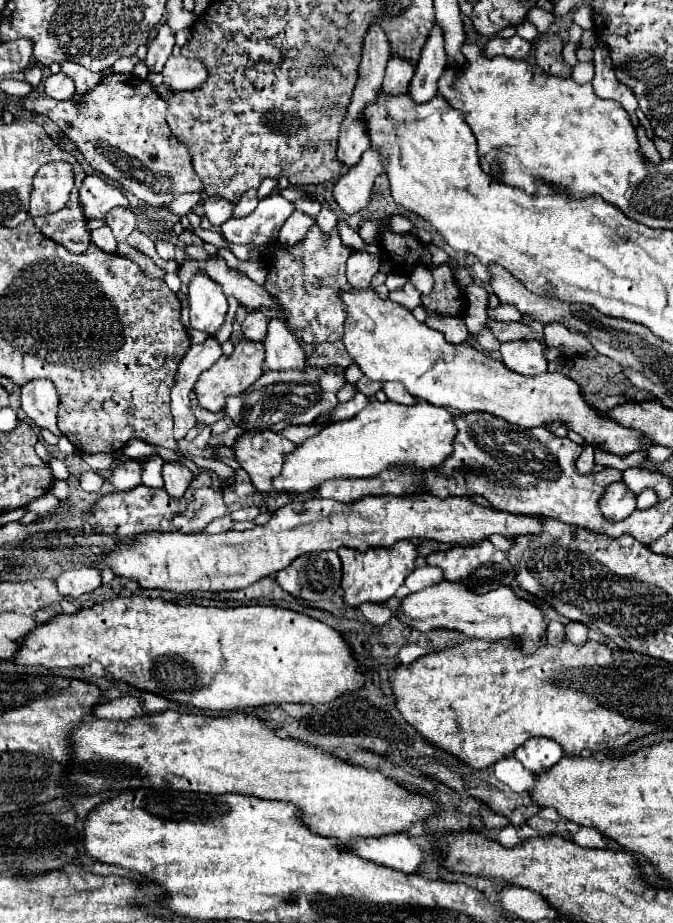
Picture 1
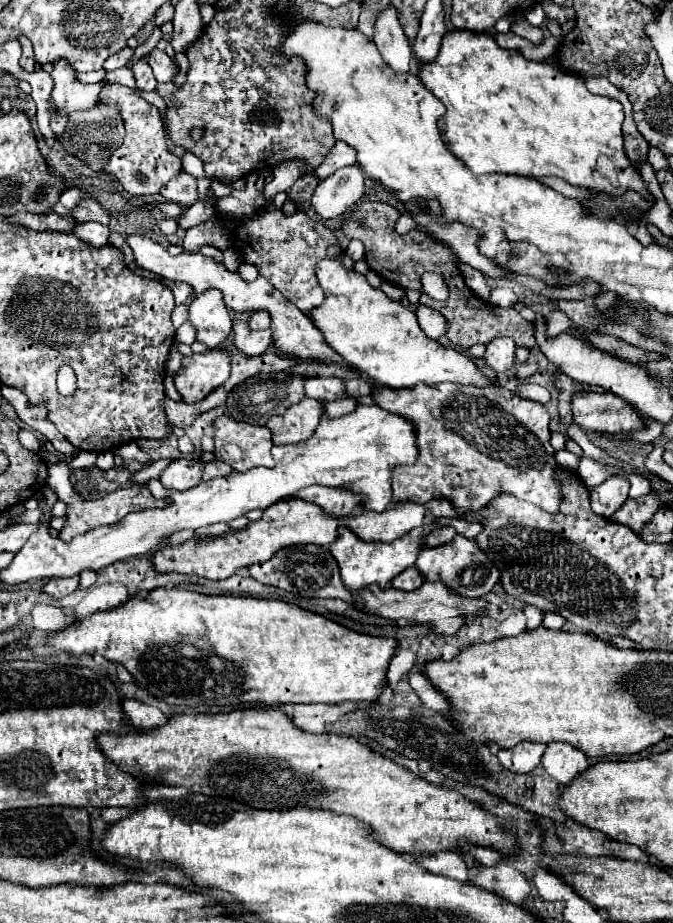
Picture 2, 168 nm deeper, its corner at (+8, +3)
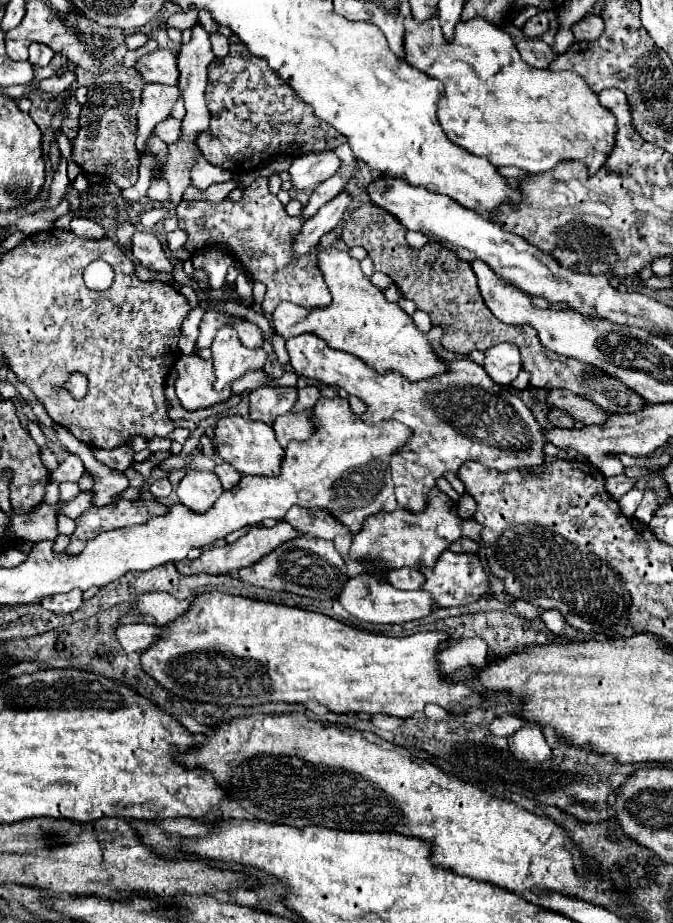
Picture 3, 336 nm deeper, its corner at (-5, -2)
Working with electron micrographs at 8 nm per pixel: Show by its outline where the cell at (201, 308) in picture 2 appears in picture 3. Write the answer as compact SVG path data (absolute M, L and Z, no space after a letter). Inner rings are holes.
M221 328L211 346L213 352L213 368L215 368L215 390L221 392L225 386L231 386L237 378L247 372L263 370L267 362L267 354L261 348L245 348L241 340L235 336L233 328Z

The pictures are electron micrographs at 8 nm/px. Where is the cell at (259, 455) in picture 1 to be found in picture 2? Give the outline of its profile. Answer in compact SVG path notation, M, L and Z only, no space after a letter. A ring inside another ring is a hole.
M218 417L214 421L214 455L216 459L228 463L234 471L244 473L252 467L264 466L273 468L271 455L272 435L268 427L248 425L232 417Z

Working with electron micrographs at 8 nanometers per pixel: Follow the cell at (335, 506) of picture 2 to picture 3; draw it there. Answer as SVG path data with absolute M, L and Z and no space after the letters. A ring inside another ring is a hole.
M291 508L285 516L285 522L289 522L295 530L299 530L305 536L333 540L339 534L347 534L347 528L339 524L333 516L327 516L323 510L309 510L309 508Z

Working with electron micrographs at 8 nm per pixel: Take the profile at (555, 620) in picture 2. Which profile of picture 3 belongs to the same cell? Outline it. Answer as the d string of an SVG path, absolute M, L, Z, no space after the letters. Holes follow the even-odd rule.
M555 608L543 610L541 620L543 620L545 626L547 626L551 632L555 632L555 634L561 634L563 628L565 628L565 620L563 620L563 616L559 616L559 612L555 612Z

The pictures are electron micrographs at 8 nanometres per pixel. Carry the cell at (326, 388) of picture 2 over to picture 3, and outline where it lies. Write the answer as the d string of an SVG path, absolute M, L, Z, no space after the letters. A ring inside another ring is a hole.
M315 386L299 388L299 390L297 390L297 402L295 402L295 406L291 408L291 412L295 412L295 414L305 412L305 410L313 408L317 400L319 400L319 388L315 388Z

